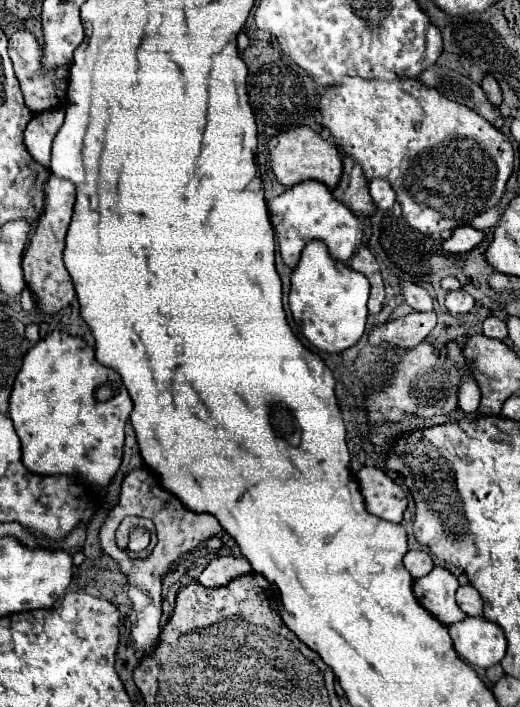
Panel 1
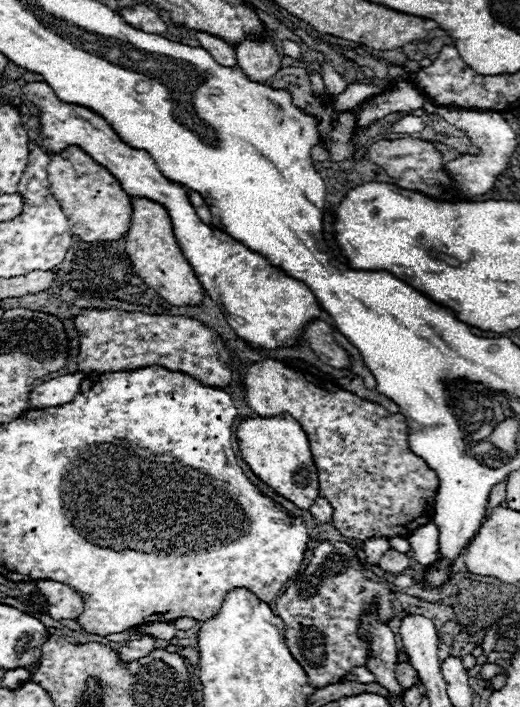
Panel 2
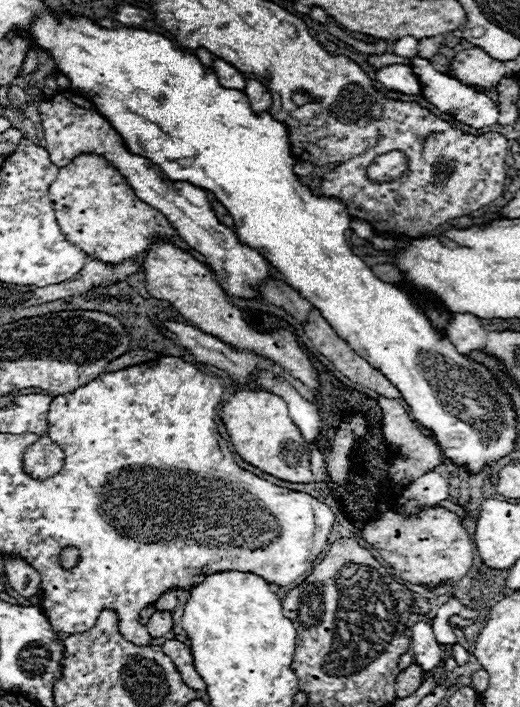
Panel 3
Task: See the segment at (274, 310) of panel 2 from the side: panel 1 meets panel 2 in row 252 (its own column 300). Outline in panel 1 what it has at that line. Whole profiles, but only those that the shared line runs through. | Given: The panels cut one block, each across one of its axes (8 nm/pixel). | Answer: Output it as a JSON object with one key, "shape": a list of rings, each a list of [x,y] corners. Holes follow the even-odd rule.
{"shape":[[[308,180],[292,186],[288,192],[274,198],[268,204],[268,210],[270,210],[272,226],[276,230],[282,260],[290,270],[296,268],[304,246],[312,240],[324,242],[330,254],[334,256],[334,260],[340,262],[346,262],[364,238],[370,240],[370,222],[362,224],[356,216],[352,216],[352,212],[346,206],[342,206],[340,202],[336,204],[332,192],[328,192],[328,188],[316,180]]]}

